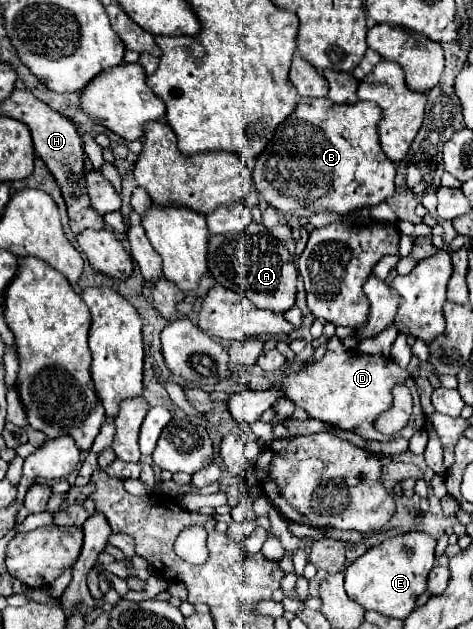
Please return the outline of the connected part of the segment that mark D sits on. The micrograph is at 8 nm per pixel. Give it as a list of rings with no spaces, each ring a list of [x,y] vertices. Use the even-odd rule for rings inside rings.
[[[333,336],[333,338],[329,338],[327,354],[321,360],[309,364],[307,370],[293,374],[287,380],[283,380],[281,388],[283,388],[285,396],[295,402],[295,406],[309,412],[309,418],[327,422],[331,426],[339,426],[343,430],[351,430],[351,432],[363,436],[365,440],[389,442],[389,440],[395,440],[397,436],[409,438],[413,434],[413,428],[417,432],[425,424],[425,414],[421,412],[419,396],[413,390],[413,402],[415,402],[413,416],[401,432],[397,432],[393,436],[383,436],[373,426],[373,422],[379,418],[379,414],[383,414],[391,408],[393,388],[397,384],[405,384],[407,376],[409,376],[409,372],[405,368],[401,368],[393,358],[371,356],[371,354],[351,356],[347,350],[343,350],[341,340],[337,336]]]

